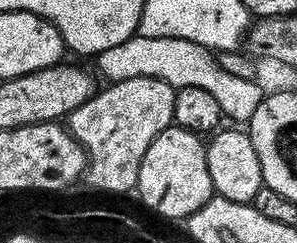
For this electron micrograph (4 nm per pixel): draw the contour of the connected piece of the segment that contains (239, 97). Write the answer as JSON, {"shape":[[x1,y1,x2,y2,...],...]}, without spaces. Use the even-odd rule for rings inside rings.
{"shape":[[135,35,129,37,124,43,116,43,116,47,108,47,108,51,97,54,96,73,99,78,107,77,105,80,110,83,147,77,160,79,171,85,175,91,184,87,200,87,201,90,208,91,219,103,223,118,231,117,234,120,231,122,234,123,248,123,256,107,264,104,260,87,257,86,253,76,241,77,240,74,225,69,214,57,217,56,211,50,188,39]]}

